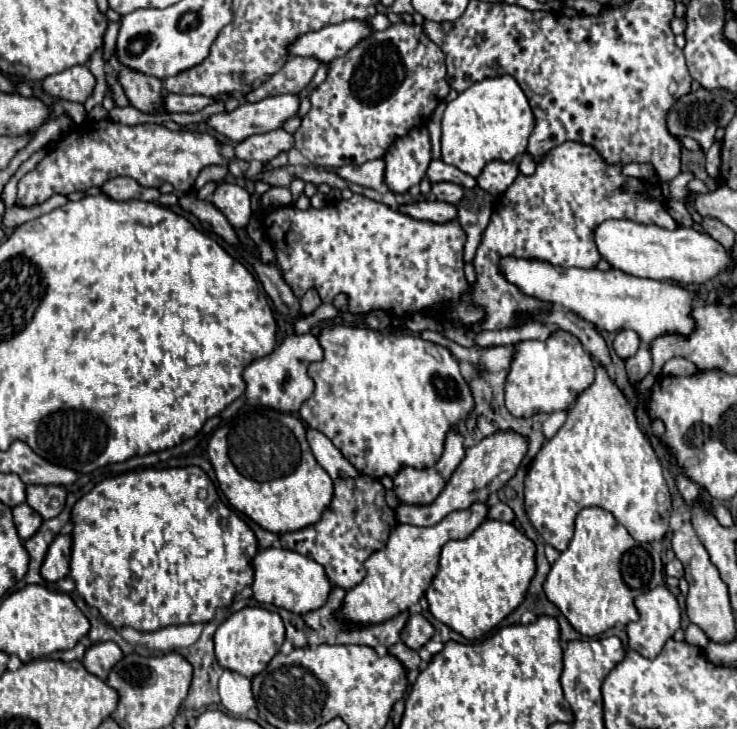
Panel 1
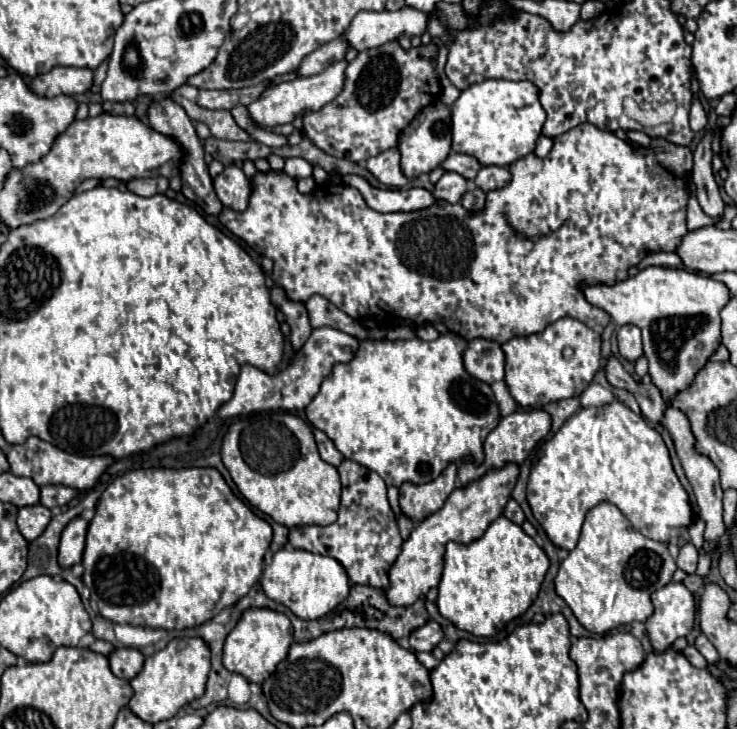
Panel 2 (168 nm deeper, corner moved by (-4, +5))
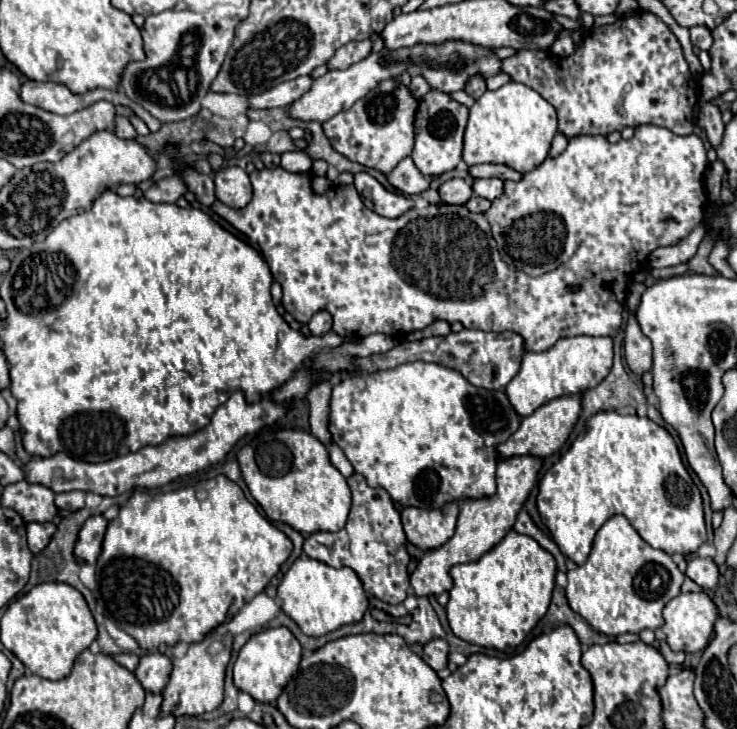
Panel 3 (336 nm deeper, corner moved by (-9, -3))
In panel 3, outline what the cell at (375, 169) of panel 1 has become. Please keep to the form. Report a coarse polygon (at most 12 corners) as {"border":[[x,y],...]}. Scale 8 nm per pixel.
{"border":[[410,156],[388,174],[396,190],[408,196],[430,188]]}

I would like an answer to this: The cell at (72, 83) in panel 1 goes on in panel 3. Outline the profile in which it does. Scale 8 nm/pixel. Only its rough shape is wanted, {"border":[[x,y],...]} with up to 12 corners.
{"border":[[26,80],[20,98],[54,114],[72,114],[94,102],[125,105],[151,132],[162,123],[122,90],[72,94],[54,82]]}

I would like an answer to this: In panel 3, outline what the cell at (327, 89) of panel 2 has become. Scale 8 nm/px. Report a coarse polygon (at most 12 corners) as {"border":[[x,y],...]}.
{"border":[[462,40],[386,48],[328,70],[290,106],[326,122],[402,72],[432,90],[500,74],[492,48]]}

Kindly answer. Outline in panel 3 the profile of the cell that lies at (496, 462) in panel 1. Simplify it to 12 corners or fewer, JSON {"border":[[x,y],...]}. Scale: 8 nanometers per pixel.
{"border":[[582,394],[562,396],[522,420],[500,458],[546,458],[570,438]]}

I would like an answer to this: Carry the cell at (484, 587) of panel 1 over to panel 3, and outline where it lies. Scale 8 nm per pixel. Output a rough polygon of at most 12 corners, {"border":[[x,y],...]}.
{"border":[[510,530],[450,570],[446,612],[508,652],[546,614],[556,560]]}

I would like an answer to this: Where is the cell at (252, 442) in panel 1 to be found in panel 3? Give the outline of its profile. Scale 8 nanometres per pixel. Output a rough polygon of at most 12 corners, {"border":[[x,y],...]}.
{"border":[[302,430],[260,432],[238,452],[272,522],[338,532],[350,488]]}

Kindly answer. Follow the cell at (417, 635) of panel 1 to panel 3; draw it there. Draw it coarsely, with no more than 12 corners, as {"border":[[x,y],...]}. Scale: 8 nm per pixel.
{"border":[[448,642],[424,644],[422,658],[436,672],[448,664]]}

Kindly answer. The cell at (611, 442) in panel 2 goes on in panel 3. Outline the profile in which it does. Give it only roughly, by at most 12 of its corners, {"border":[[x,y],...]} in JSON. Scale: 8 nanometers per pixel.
{"border":[[594,414],[540,480],[560,552],[626,516],[652,548],[706,542],[700,490],[650,418]]}

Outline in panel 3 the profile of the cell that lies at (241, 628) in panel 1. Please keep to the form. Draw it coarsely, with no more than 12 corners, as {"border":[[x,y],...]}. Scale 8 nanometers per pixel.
{"border":[[288,628],[254,634],[234,664],[234,684],[274,702],[300,666]]}

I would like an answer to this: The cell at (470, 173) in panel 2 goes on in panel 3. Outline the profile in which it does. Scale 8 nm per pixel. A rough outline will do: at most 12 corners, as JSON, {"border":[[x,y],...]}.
{"border":[[504,164],[470,166],[472,178],[522,180],[522,174]]}

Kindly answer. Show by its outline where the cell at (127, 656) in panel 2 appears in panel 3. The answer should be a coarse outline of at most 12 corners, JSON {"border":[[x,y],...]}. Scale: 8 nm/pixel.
{"border":[[160,652],[140,658],[136,678],[148,692],[162,692],[172,658]]}

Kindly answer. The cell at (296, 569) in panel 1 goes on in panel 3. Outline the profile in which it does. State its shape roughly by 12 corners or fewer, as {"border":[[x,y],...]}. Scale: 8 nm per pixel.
{"border":[[302,554],[278,586],[306,636],[356,624],[368,596],[352,568]]}

